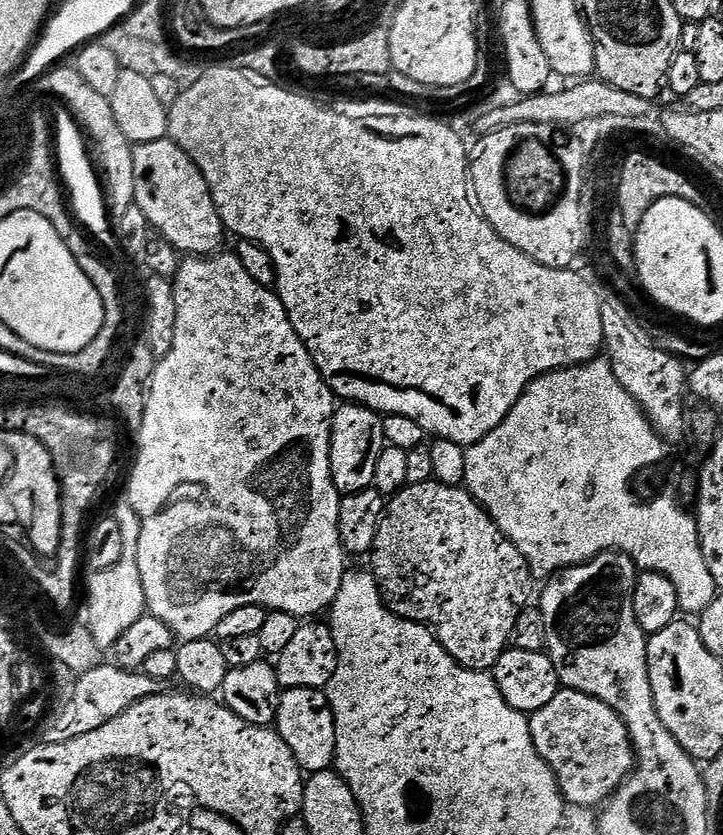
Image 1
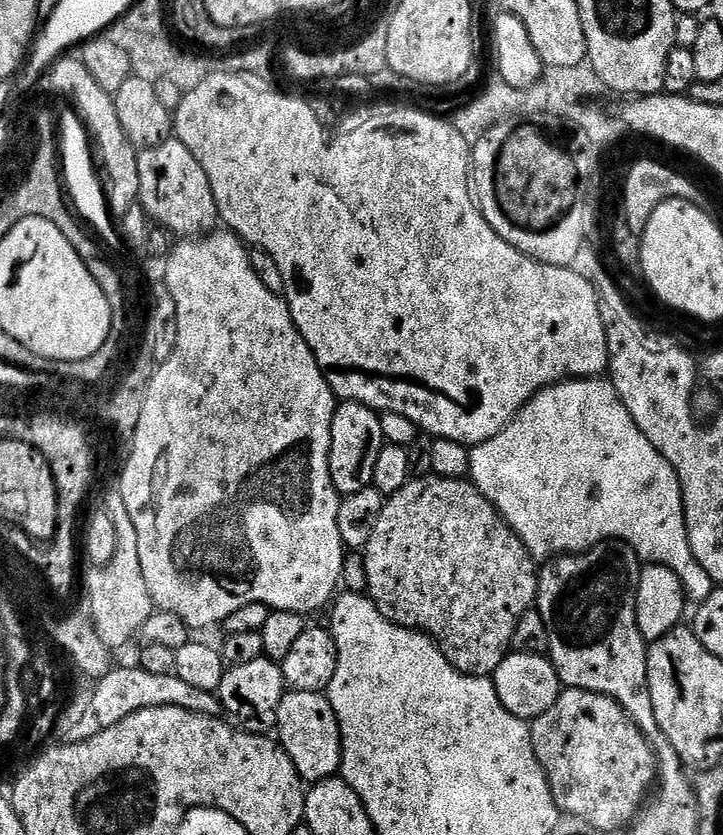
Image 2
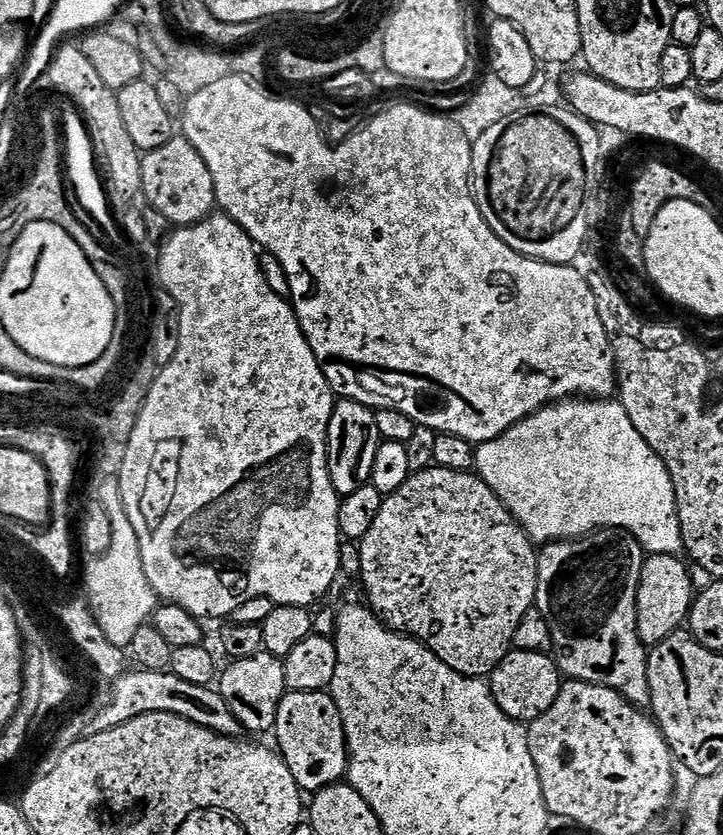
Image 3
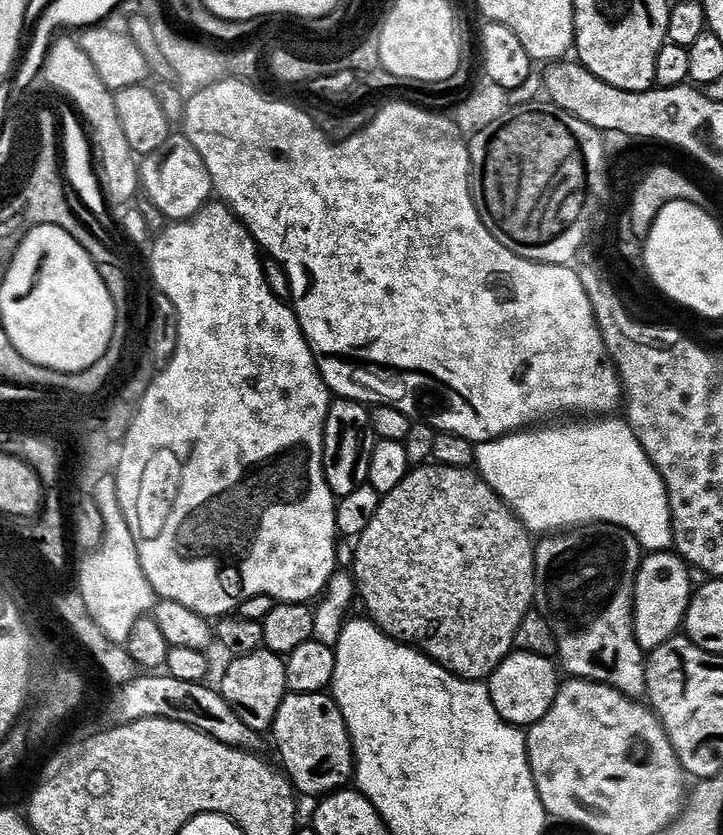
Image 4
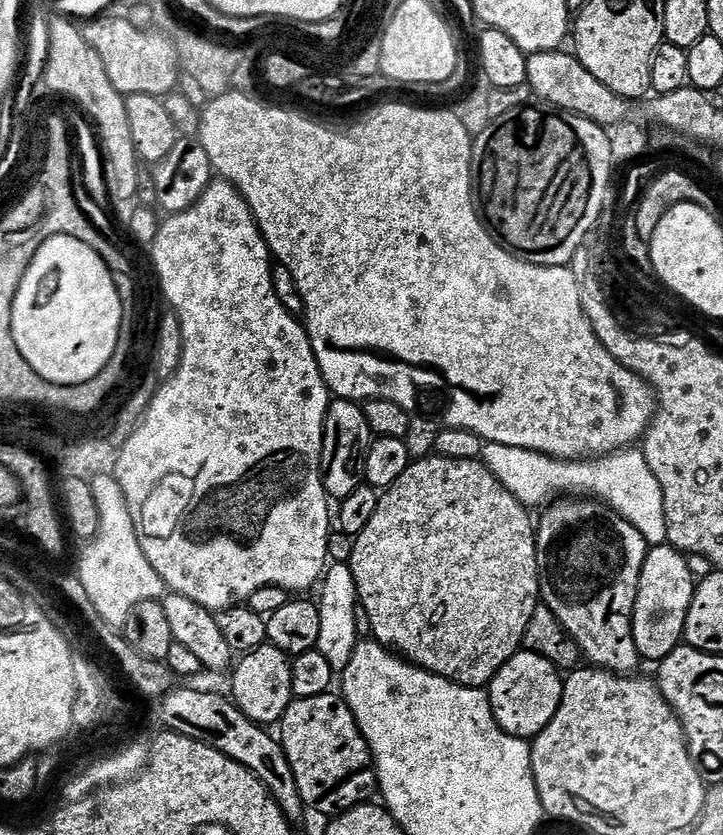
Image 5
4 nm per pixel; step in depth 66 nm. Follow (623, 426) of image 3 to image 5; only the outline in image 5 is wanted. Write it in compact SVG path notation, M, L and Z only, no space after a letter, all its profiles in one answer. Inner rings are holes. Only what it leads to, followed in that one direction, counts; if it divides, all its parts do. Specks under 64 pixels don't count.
M485 443L482 462L494 474L494 478L498 478L498 482L502 482L502 486L506 486L506 490L510 490L510 494L514 494L514 498L529 509L539 509L569 494L576 498L591 498L626 518L626 522L630 522L630 526L634 526L634 530L638 530L638 534L642 534L650 546L667 541L662 486L658 486L658 478L654 478L654 470L650 470L639 447L629 446L605 456L556 460L534 450Z

